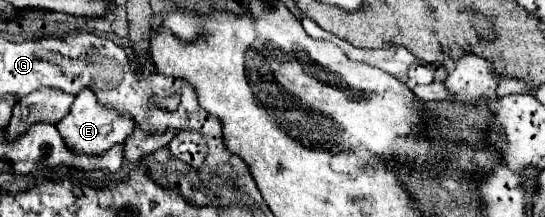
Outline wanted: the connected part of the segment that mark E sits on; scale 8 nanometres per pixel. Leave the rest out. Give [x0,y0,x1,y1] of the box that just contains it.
[57,90,135,156]

